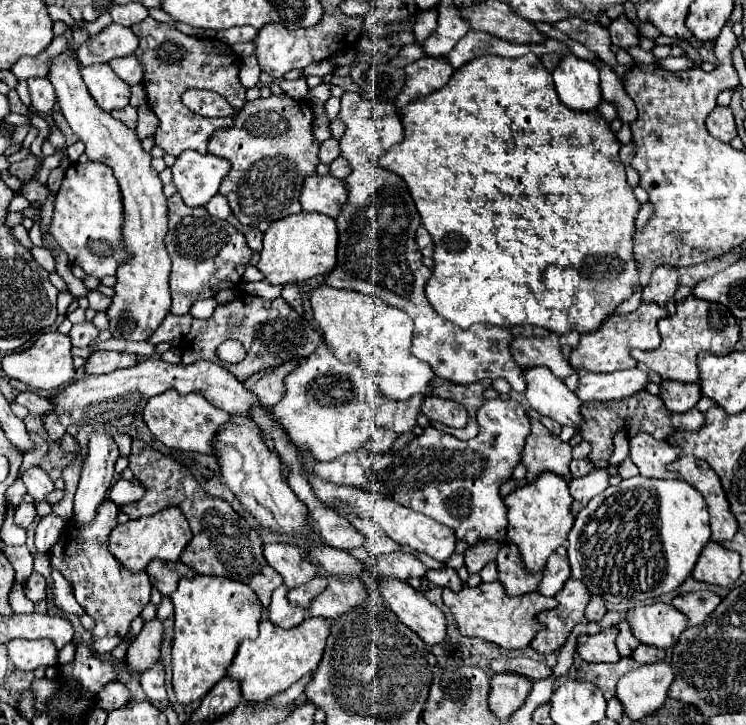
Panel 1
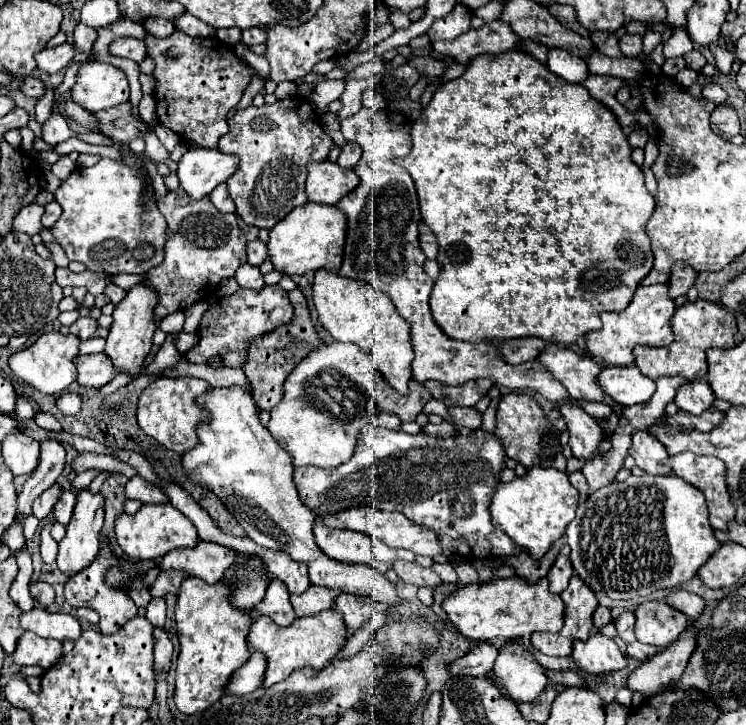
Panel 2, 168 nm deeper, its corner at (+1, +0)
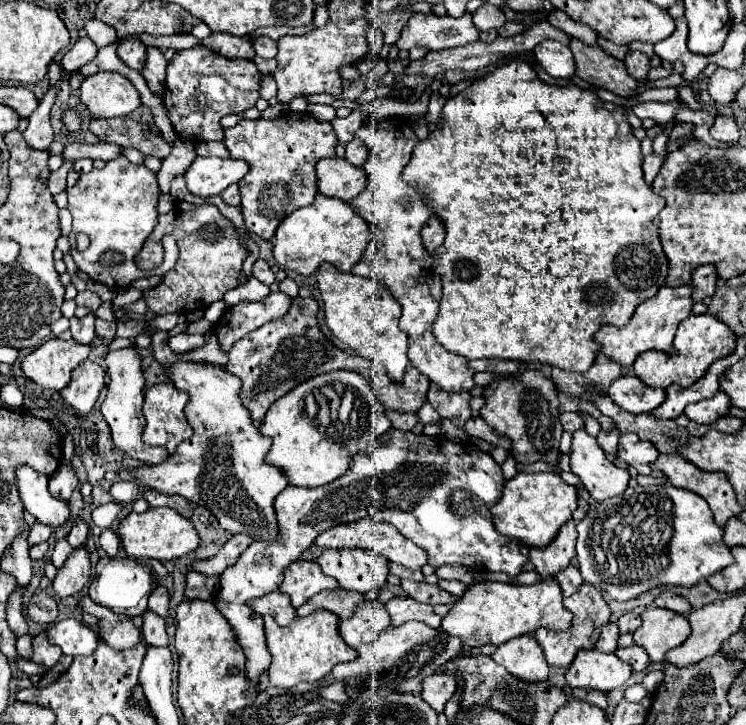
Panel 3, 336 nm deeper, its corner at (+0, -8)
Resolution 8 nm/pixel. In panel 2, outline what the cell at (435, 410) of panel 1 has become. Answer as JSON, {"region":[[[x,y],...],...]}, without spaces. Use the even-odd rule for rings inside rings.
{"region":[[[454,406],[454,408],[450,408],[450,416],[454,418],[456,424],[466,426],[466,428],[472,428],[472,430],[480,428],[480,424],[482,424],[482,414],[476,408]]]}

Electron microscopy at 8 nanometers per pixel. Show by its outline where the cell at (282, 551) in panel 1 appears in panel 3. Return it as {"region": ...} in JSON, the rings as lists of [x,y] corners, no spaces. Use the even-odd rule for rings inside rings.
{"region":[[[297,560],[285,568],[285,578],[283,584],[279,586],[281,592],[289,594],[291,604],[299,608],[305,600],[315,596],[321,590],[335,590],[339,588],[339,582],[335,578],[329,578],[323,574],[319,564],[307,562],[307,560]]]}

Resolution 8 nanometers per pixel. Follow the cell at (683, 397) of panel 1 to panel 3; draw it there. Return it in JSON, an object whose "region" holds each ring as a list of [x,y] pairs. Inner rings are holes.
{"region":[[[717,392],[713,398],[699,400],[685,408],[685,416],[697,424],[713,424],[717,418],[725,416],[729,410],[729,398]]]}

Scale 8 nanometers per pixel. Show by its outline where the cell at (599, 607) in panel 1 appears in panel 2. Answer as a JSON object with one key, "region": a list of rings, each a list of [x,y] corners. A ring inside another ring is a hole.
{"region":[[[598,606],[598,610],[594,612],[594,628],[600,630],[604,628],[606,624],[612,622],[612,616],[610,616],[610,610],[606,606]]]}

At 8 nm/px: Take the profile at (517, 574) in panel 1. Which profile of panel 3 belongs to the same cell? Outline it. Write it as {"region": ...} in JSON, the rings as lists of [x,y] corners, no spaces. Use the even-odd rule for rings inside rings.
{"region":[[[569,520],[557,534],[557,538],[545,546],[545,550],[531,550],[529,560],[541,578],[553,578],[557,572],[565,570],[575,556],[575,522]]]}

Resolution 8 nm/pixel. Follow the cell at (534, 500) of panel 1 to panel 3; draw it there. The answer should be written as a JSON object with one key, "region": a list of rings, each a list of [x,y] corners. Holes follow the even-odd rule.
{"region":[[[537,472],[537,474],[517,474],[515,478],[507,480],[505,488],[503,488],[503,496],[493,506],[491,516],[493,516],[493,524],[495,524],[499,534],[503,534],[507,538],[513,538],[521,546],[527,546],[527,548],[545,548],[545,546],[549,546],[549,542],[555,540],[561,526],[565,522],[573,520],[575,510],[577,510],[577,488],[565,484],[559,478],[557,472]]]}

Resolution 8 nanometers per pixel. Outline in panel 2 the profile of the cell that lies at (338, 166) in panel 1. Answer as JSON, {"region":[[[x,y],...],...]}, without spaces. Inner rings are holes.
{"region":[[[346,142],[346,144],[342,146],[340,156],[338,156],[338,164],[340,164],[342,168],[354,168],[354,166],[358,164],[360,156],[362,156],[360,146],[356,146],[356,144],[352,144],[352,142]]]}

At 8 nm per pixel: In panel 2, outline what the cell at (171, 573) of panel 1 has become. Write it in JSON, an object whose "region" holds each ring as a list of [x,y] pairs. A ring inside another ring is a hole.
{"region":[[[198,540],[198,544],[188,550],[172,550],[166,554],[160,568],[186,570],[190,576],[196,576],[208,584],[216,584],[222,580],[224,570],[236,562],[236,556],[238,552],[228,546]]]}

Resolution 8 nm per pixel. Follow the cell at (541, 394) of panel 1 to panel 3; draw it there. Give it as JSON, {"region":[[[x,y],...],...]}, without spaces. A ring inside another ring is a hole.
{"region":[[[585,428],[573,434],[569,456],[571,470],[581,478],[583,486],[591,492],[597,502],[623,494],[627,490],[629,472],[609,462],[597,438],[591,438]]]}

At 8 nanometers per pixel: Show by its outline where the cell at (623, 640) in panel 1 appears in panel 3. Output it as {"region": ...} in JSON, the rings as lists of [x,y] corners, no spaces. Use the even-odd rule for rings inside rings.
{"region":[[[627,612],[627,614],[623,614],[623,616],[619,618],[617,626],[619,626],[619,632],[621,632],[621,634],[627,634],[627,632],[633,634],[633,632],[641,626],[641,618],[639,618],[639,614],[635,614],[635,612]]]}

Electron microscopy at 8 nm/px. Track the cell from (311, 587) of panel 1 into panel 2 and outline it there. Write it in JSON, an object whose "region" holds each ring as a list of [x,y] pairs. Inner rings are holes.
{"region":[[[310,586],[304,594],[292,596],[292,606],[296,610],[296,616],[312,616],[322,610],[328,610],[334,606],[336,598],[340,596],[340,590],[324,588],[324,586]]]}

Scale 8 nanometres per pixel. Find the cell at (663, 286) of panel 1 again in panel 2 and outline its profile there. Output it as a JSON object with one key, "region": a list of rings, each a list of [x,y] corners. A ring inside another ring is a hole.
{"region":[[[676,262],[670,276],[670,298],[684,296],[694,286],[696,276],[698,272],[692,266],[688,266],[686,262]]]}

